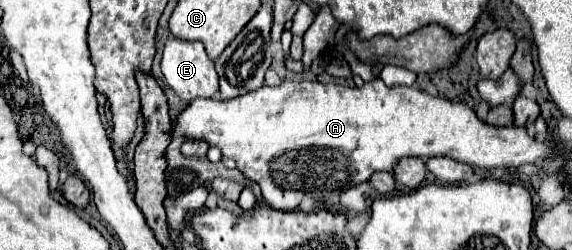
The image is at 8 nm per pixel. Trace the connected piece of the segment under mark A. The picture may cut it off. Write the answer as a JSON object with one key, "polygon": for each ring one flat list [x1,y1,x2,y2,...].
{"polygon":[[374,79,370,83,364,83,364,87,344,87,344,85,322,85,320,81,282,81,278,87,262,87,262,89,256,89,256,91,248,91,240,97,234,97,234,99,228,99,228,101,220,101,220,99,204,99,204,97,198,97,194,99,178,117,176,121,172,123,172,131,170,131,172,137,184,137,184,139,198,139,198,141,206,141,208,145,214,145,214,147,220,147,222,155,224,157,230,157,236,161,236,167,252,181,256,181,262,189,262,197,264,201,274,207,274,209,282,209,282,211,290,211,290,209,298,209,304,195,310,197,312,201,318,201,322,205,326,203,336,203,336,193,338,193,338,199,340,199,340,193,344,193,350,185,352,185,352,179,354,179,354,185,360,185,364,181,368,181,372,177,372,173,376,171,392,171,398,161,402,157,420,157,420,159,430,159,430,157,436,157,436,155,444,155,444,157,452,157,454,161,460,161,460,163,466,163,466,165,472,165,472,167,482,167,482,169,494,169,494,167,510,167,510,165,524,165,524,163,536,163,538,159,546,159,554,153,554,147,550,141,538,141,534,137,530,137,526,133,526,129,522,127,516,127,516,125,510,125,510,127,494,127,494,125,488,125,484,121,480,121,474,113,474,109,470,109,468,105,464,103,452,103,444,97,434,97,434,95,428,95,416,87,386,87,382,79]]}

